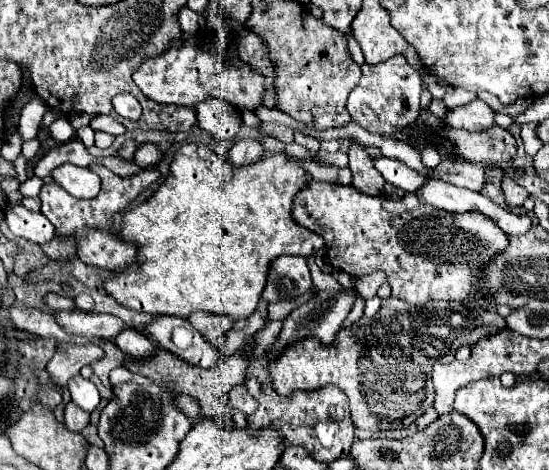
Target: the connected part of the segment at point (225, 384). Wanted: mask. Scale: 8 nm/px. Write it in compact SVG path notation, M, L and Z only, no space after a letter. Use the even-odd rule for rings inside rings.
M157 349L155 359L145 359L139 365L127 361L127 367L131 371L141 373L143 377L151 379L159 387L165 387L167 391L171 391L175 395L189 395L189 397L193 397L199 403L199 407L201 407L201 417L213 419L221 429L227 429L227 431L233 429L233 419L231 419L229 409L225 407L225 401L227 401L227 393L231 391L231 387L235 387L239 383L245 383L247 359L243 359L243 355L235 353L233 357L227 357L225 361L217 363L211 369L199 369L195 365L183 363L181 359L175 359L175 355L167 355L167 351L163 351L163 349Z

